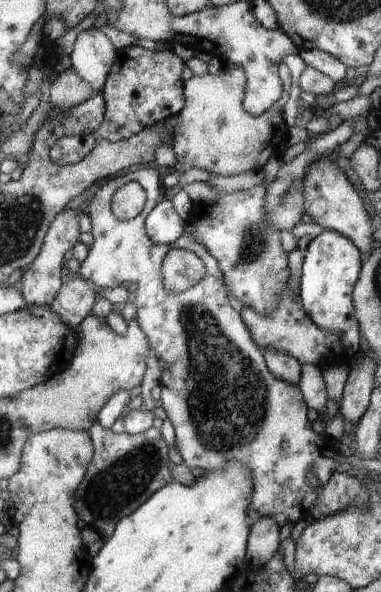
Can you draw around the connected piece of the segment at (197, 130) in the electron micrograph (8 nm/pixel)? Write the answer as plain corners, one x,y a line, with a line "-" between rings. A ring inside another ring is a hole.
279,64
283,87
280,99
261,116
250,115
243,106
246,74
237,69
224,69
221,74
193,75
183,82
185,106
179,113
181,124
175,130
171,147
177,161
207,169
216,175
240,175
246,171
263,169
268,158
287,148
287,129
283,107
288,101
292,78
288,66

